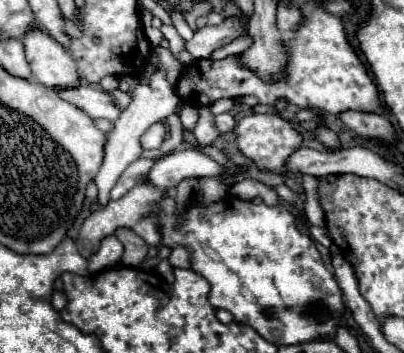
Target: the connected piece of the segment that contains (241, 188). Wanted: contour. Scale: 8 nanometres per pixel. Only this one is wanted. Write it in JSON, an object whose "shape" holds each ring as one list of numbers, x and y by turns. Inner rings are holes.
{"shape":[[249,177,232,185,230,191,234,196,243,200,252,200,260,197,267,205,275,205,279,201,279,197,277,197,273,187,269,187,265,183,259,183,255,179,249,179]]}

